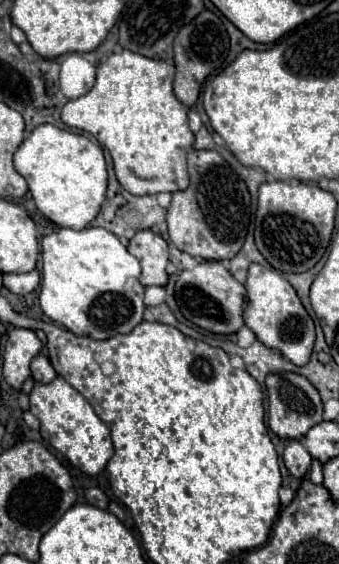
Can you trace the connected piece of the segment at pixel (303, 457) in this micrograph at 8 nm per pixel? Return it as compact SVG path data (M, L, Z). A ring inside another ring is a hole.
M292 440L286 450L284 450L284 464L288 468L288 472L294 478L304 478L310 470L312 464L312 456L308 454L308 450L302 446L302 442Z

